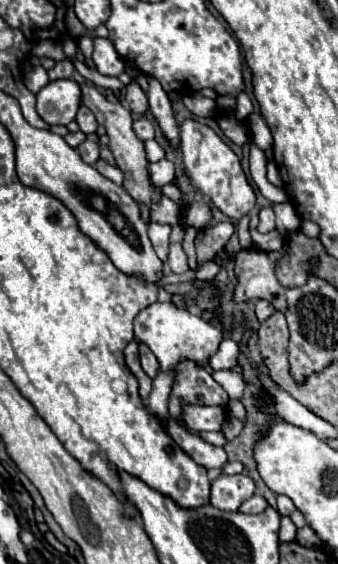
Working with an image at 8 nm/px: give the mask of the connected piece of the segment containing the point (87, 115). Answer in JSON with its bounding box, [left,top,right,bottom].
[75,106,97,134]

